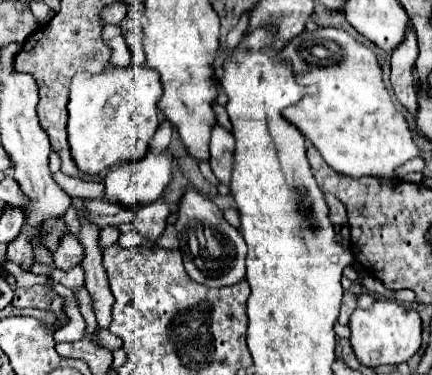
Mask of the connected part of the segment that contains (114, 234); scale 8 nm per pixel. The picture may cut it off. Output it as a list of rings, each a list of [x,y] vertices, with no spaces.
[[[103,227],[103,229],[101,229],[101,237],[99,237],[101,247],[113,245],[117,239],[119,239],[119,229],[117,229],[117,227]]]

